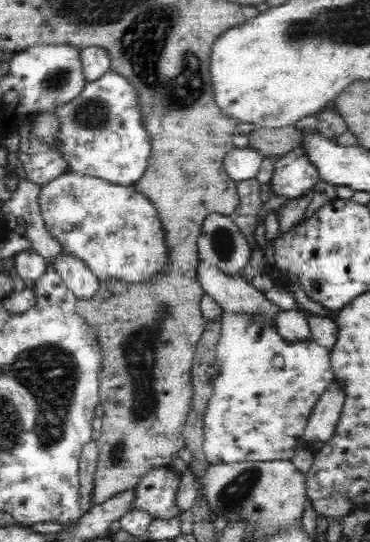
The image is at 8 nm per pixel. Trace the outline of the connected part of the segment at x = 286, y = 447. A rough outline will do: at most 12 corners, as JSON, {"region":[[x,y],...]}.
{"region":[[226,312],[210,466],[291,460],[331,350]]}

